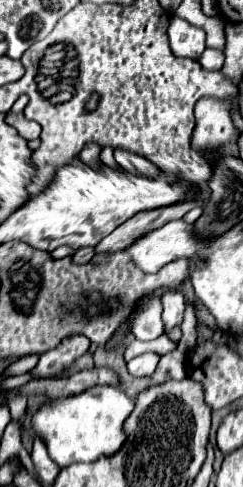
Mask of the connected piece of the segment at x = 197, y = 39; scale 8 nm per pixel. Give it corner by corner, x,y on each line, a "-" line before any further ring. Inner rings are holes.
171,16
169,42
175,56
199,58
205,50
205,32
179,16

